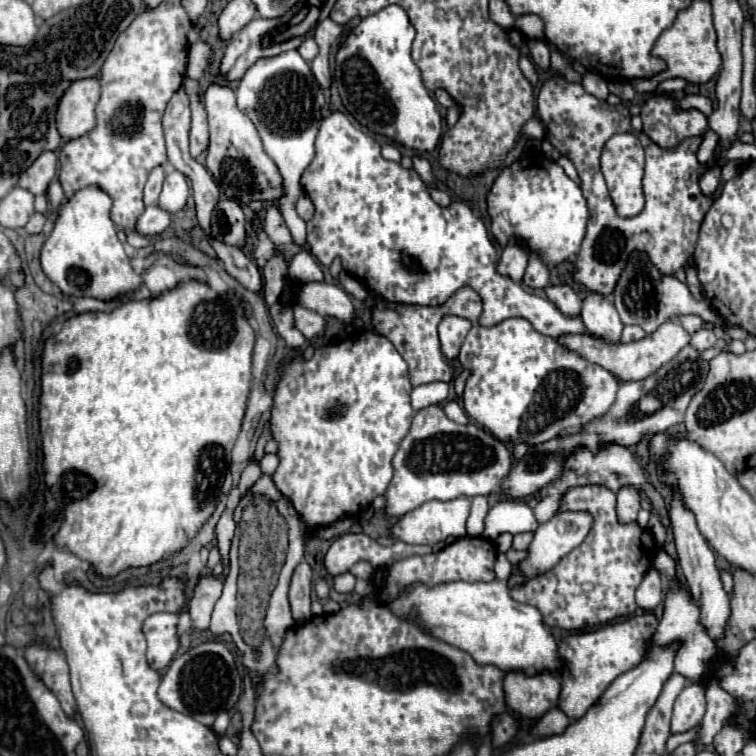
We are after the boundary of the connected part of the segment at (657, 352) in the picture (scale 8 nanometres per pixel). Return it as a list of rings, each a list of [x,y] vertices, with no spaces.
[[[664,322],[656,332],[648,334],[646,338],[638,340],[638,342],[604,342],[604,340],[592,340],[592,338],[558,338],[562,344],[570,346],[570,350],[582,354],[584,358],[588,358],[594,364],[600,364],[602,368],[614,372],[620,380],[626,382],[640,382],[648,376],[652,376],[654,372],[658,372],[658,368],[666,362],[670,362],[686,344],[690,344],[690,334],[676,322]]]

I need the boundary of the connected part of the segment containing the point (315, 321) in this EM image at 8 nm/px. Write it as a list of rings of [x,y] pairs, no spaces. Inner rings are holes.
[[[294,304],[294,326],[308,338],[312,340],[322,328],[324,328],[324,318],[318,312],[312,312],[300,304]]]

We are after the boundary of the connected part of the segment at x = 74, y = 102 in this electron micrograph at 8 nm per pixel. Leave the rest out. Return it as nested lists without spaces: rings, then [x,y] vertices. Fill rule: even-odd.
[[[84,78],[72,82],[70,90],[58,104],[58,132],[62,140],[72,140],[88,134],[96,126],[96,104],[100,100],[100,82]]]

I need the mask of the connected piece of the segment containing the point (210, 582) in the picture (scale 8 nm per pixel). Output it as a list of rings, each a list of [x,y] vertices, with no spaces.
[[[206,576],[206,578],[198,580],[196,590],[194,590],[194,598],[190,602],[190,618],[192,618],[194,632],[202,632],[208,628],[212,608],[216,604],[216,600],[220,598],[220,594],[222,594],[220,578]]]

